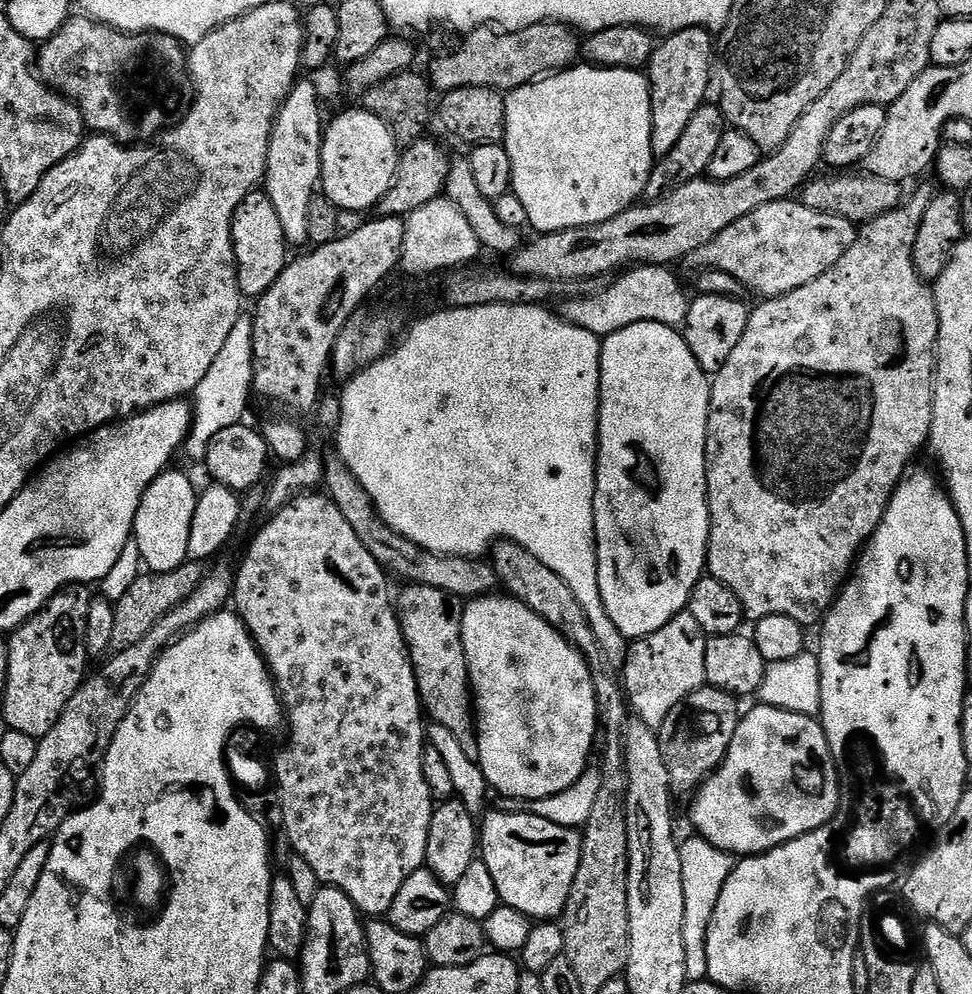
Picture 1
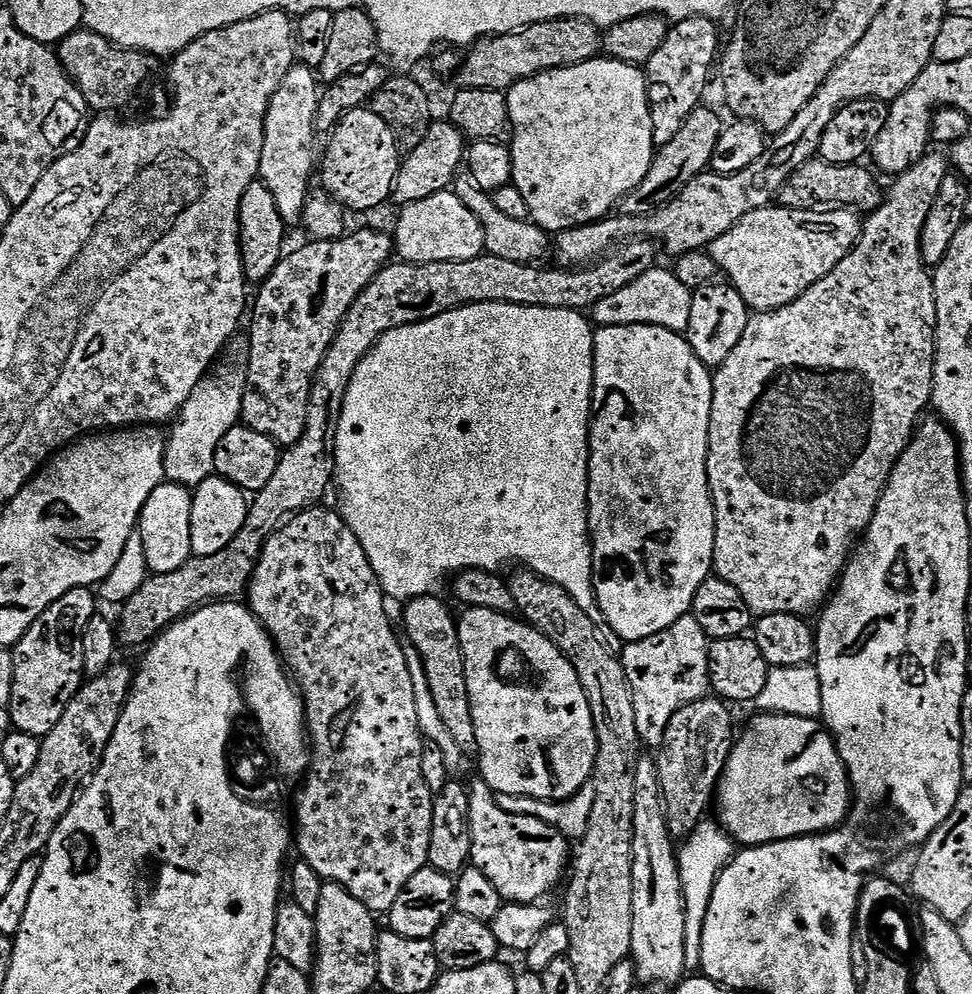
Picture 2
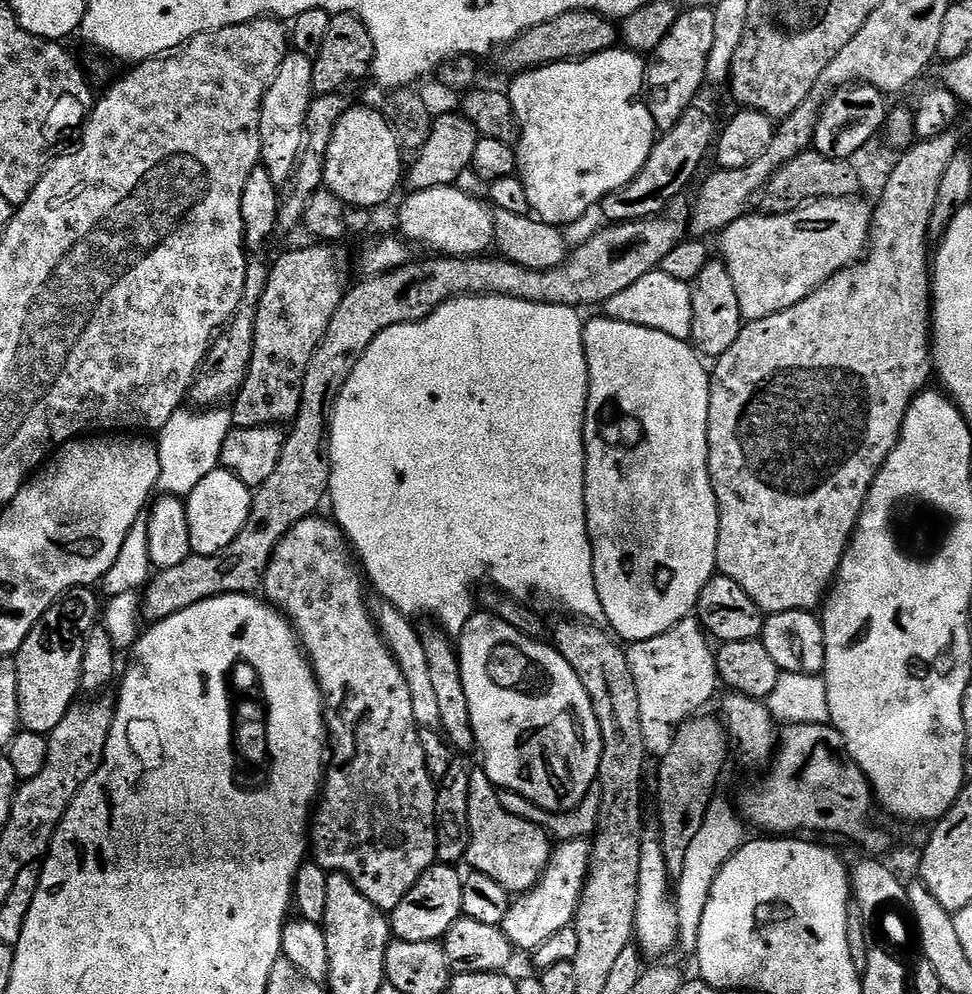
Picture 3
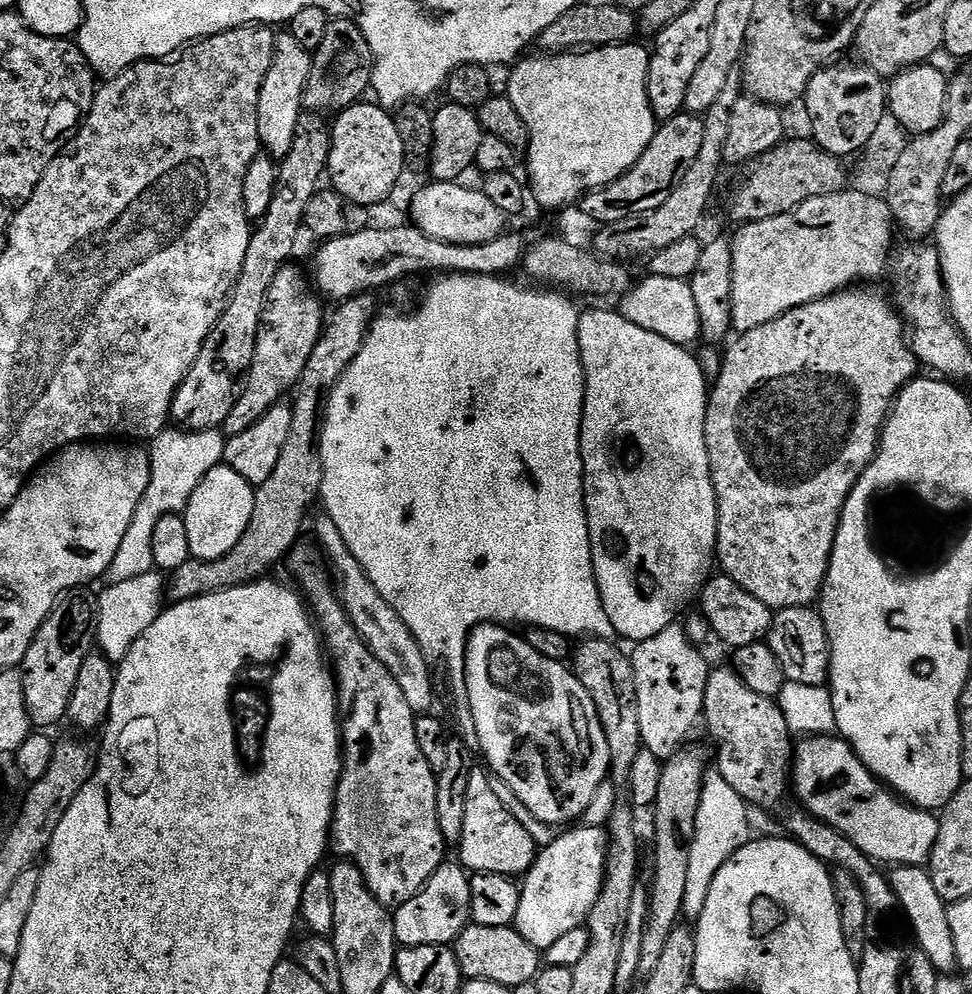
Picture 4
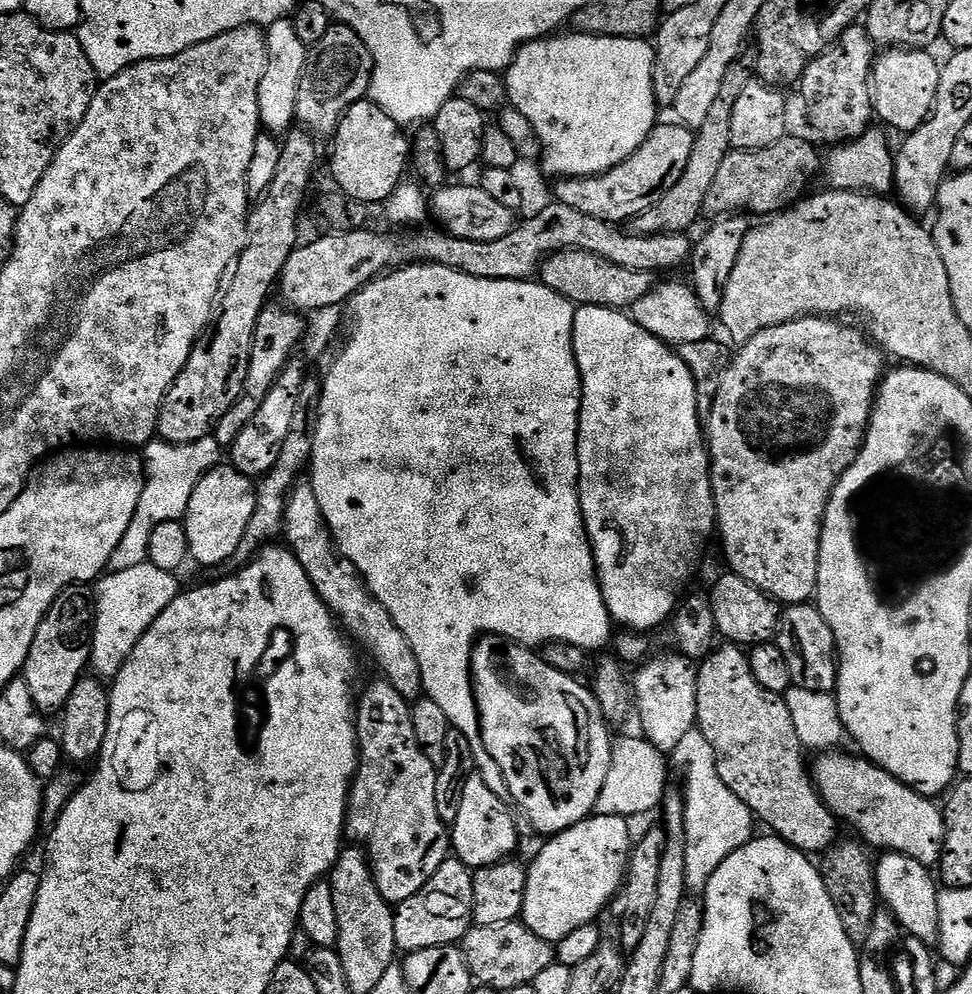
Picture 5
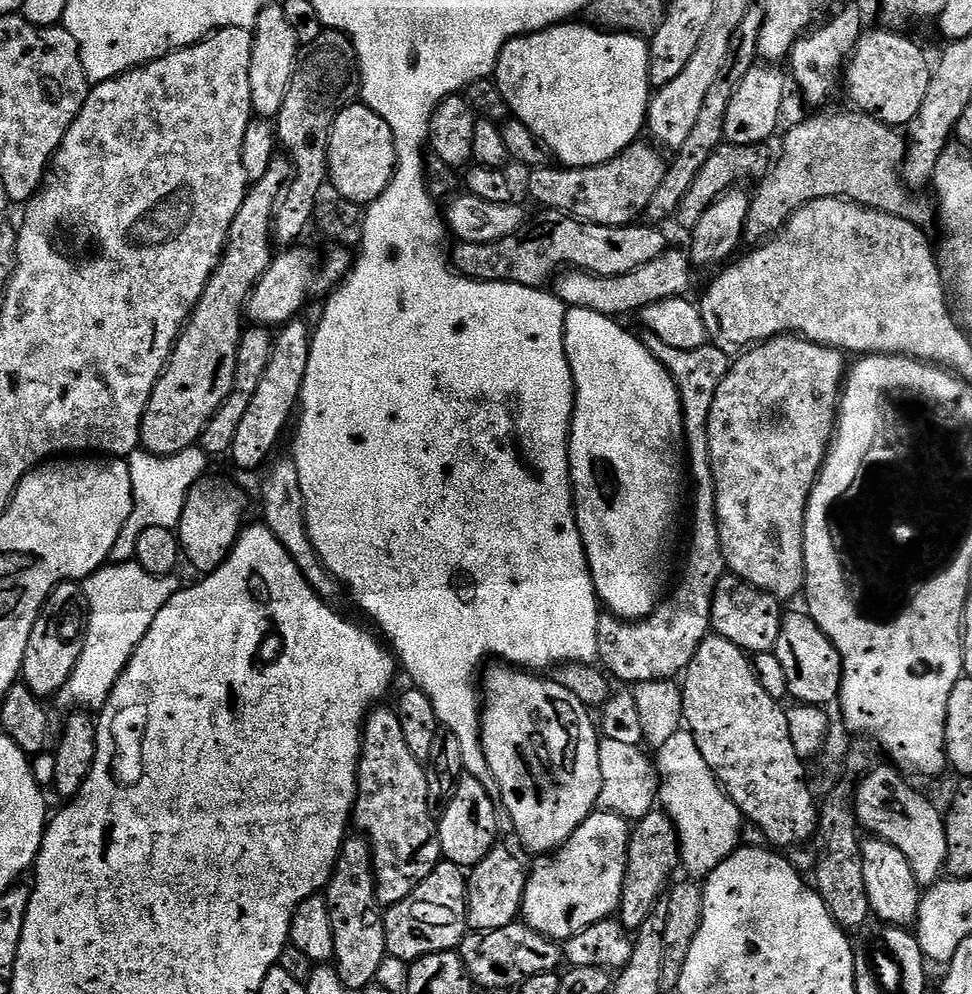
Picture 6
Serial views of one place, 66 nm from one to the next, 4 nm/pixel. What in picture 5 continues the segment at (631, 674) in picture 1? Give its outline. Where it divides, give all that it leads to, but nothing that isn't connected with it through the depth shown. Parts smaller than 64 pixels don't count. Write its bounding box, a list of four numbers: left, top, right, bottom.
[632,652,697,754]

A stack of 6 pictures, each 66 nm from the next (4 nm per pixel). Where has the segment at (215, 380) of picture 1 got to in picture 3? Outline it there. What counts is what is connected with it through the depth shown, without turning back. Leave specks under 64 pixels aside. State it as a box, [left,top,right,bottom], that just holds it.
[155,407,233,497]

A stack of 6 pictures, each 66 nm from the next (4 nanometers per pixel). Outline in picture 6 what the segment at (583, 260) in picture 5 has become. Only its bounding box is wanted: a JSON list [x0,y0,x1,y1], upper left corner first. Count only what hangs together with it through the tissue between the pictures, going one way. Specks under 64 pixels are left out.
[555,251,694,318]

